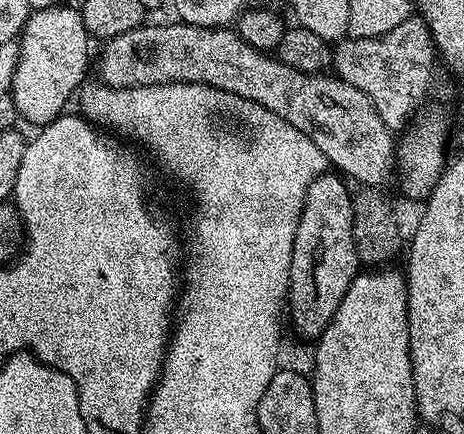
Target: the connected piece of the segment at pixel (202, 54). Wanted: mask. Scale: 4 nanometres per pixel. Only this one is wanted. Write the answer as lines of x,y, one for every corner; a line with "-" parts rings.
145,23
139,25
134,31
126,31
117,37
109,37
103,42
104,50
100,53
100,77
99,80
106,85
115,85
122,89
131,89
134,85
169,85
175,81
193,81
199,85
210,85
215,89
224,89
228,93
235,94
236,97
243,97
246,101
255,101
264,109
284,117
294,127
298,127
300,131
305,133
314,144
318,147
318,151
322,151
322,155
326,155
329,166
333,170
339,171
341,174
353,177
354,180
360,181
364,187
380,187
385,183
384,180
388,176
393,176
394,162
396,160
397,138
394,136
393,130
389,129
388,124
382,119
382,115
378,115
378,111
374,107
374,103
370,103
370,99
362,91
358,91
358,87
350,87
350,83
346,83
342,78
335,75
323,73
303,73
294,67
290,67
286,63
282,63
279,57
269,55
267,52
255,49
250,43
246,43
246,39
240,37
239,32
232,27
221,27
219,29
211,29
210,27
198,27
197,25
186,25
183,23
175,23
176,25
151,25

